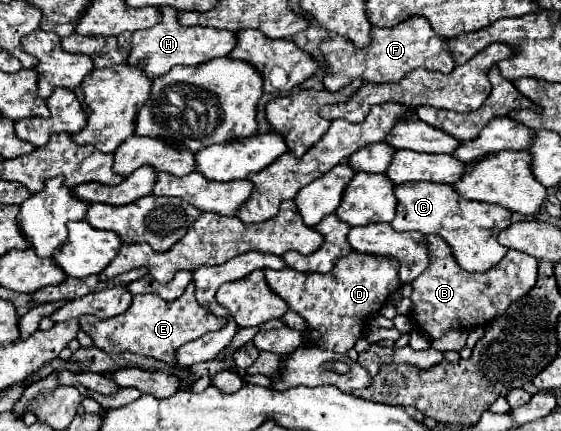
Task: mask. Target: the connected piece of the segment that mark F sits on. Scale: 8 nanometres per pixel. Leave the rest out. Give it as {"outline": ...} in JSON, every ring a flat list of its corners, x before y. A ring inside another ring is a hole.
{"outline":[[412,16,392,28,372,28,372,44,368,48,356,48,346,36,328,36,320,50,326,58,326,90,342,90,352,80,362,78,364,82,400,82,414,68,440,70,444,74,454,70,454,58,446,50,448,40,438,36,424,16]]}

